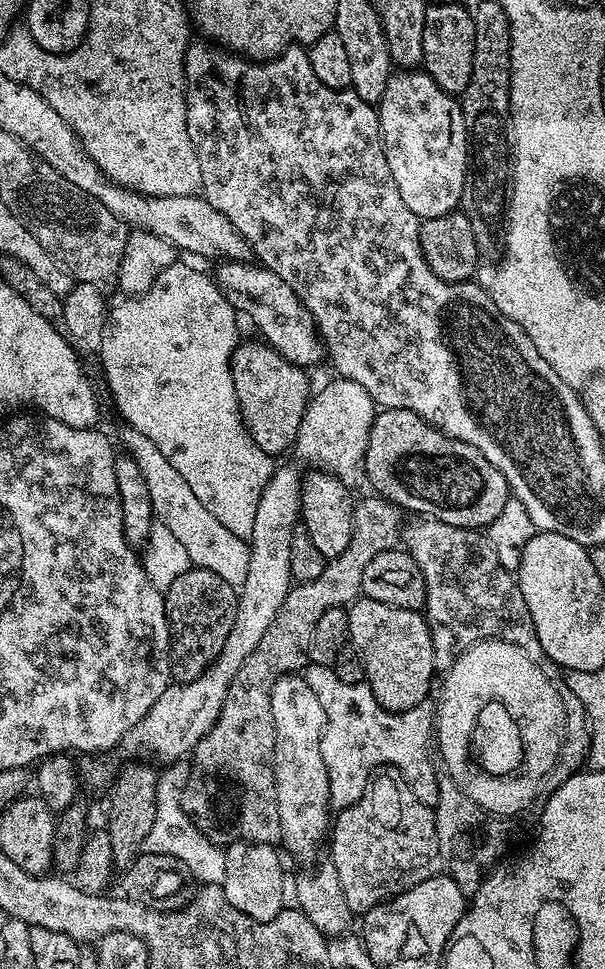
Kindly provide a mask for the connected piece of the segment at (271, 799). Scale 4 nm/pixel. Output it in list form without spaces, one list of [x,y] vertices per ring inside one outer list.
[[[368,494],[365,500],[357,499],[352,510],[354,526],[350,546],[346,546],[346,550],[342,550],[342,554],[338,554],[333,560],[327,561],[322,574],[318,574],[314,582],[296,584],[288,589],[282,606],[278,606],[274,622],[270,622],[270,630],[266,630],[266,634],[262,634],[262,642],[258,642],[258,650],[254,650],[254,654],[250,654],[250,658],[242,662],[238,674],[234,674],[228,687],[226,702],[222,702],[218,718],[211,730],[199,740],[190,753],[190,774],[186,786],[180,791],[182,810],[210,843],[221,846],[237,844],[240,840],[273,846],[281,843],[278,790],[272,769],[276,745],[272,691],[281,676],[296,674],[308,667],[310,638],[314,638],[314,626],[318,623],[318,618],[322,618],[322,614],[326,614],[326,610],[331,608],[351,605],[352,601],[361,595],[360,579],[364,567],[374,558],[378,558],[378,554],[393,551],[401,543],[400,515],[401,509],[382,496]]]

